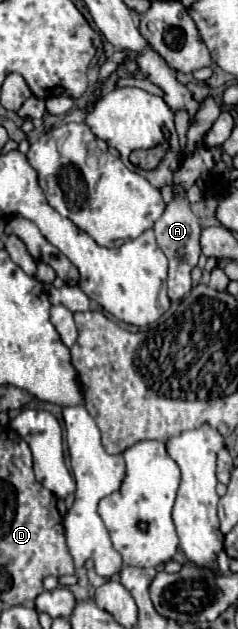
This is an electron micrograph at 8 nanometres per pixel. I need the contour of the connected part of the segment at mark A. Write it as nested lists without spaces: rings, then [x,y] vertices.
[[[184,194],[176,196],[166,206],[166,212],[154,224],[154,234],[156,234],[156,242],[158,242],[160,250],[166,254],[166,258],[170,262],[170,268],[168,268],[168,298],[170,300],[180,300],[192,288],[190,272],[196,268],[198,258],[200,258],[200,242],[198,242],[200,226],[198,226],[196,216],[192,214],[190,204],[188,204]]]

